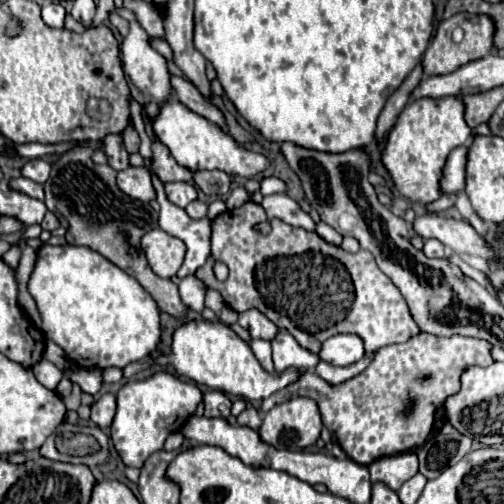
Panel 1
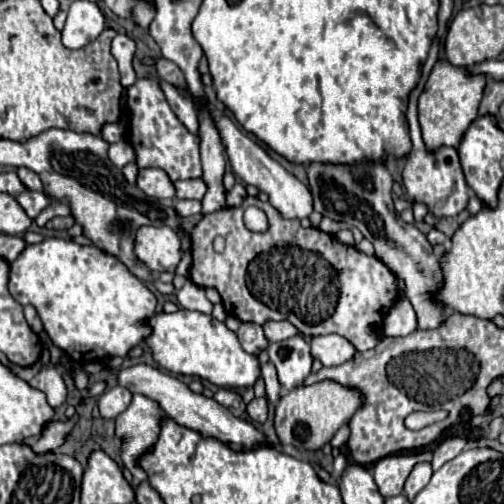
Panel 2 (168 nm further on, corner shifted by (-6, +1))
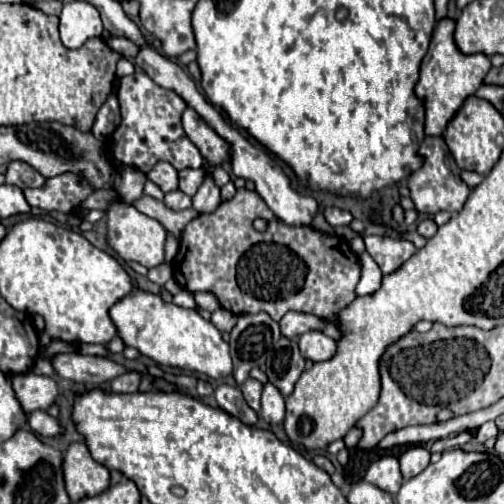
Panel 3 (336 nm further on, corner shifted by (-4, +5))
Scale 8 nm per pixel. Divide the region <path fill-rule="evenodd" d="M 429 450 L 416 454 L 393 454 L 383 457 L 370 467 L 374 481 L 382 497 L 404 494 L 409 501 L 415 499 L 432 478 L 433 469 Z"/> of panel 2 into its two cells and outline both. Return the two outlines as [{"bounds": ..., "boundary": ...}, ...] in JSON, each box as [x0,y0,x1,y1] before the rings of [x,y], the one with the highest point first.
[{"bounds":[370,450,432,498],"boundary":[[[426,450],[409,455],[388,455],[377,461],[370,470],[380,495],[386,498],[403,494],[404,484],[414,466],[430,459],[432,459],[432,452]]]},{"bounds":[403,463,433,501],"boundary":[[[417,463],[408,476],[408,480],[404,484],[403,494],[405,497],[408,498],[409,501],[413,501],[415,499],[415,495],[418,495],[418,493],[422,491],[423,487],[426,487],[430,478],[432,478],[432,474],[433,469],[431,467],[431,463]]]}]

